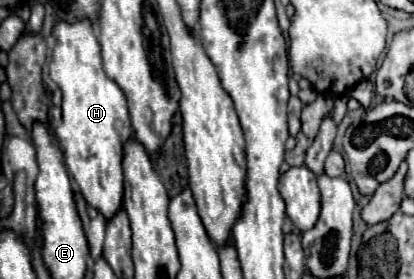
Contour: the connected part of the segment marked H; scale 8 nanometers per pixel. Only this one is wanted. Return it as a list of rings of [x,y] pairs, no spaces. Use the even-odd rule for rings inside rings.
[[[88,18],[74,24],[58,20],[54,26],[56,46],[50,64],[50,78],[62,90],[62,124],[56,128],[56,138],[66,156],[66,168],[78,184],[84,200],[96,208],[106,220],[110,220],[120,208],[124,198],[122,156],[124,142],[132,136],[128,106],[124,92],[104,76],[100,60],[100,44],[94,34],[94,26]]]

